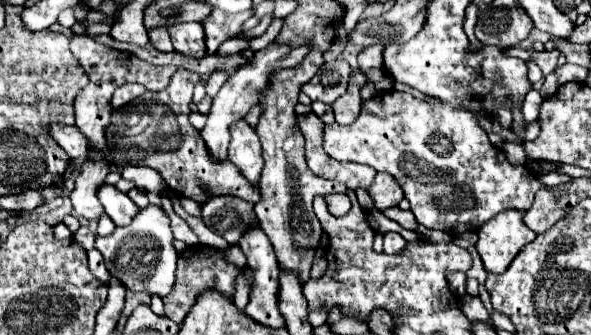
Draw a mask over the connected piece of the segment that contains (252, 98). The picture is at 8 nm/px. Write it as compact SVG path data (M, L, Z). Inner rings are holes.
M270 42L266 50L254 52L254 56L248 60L248 64L244 64L242 68L238 68L228 82L220 88L220 92L216 94L214 102L212 102L212 112L208 116L206 126L202 128L202 138L210 150L210 154L216 160L222 160L228 156L228 144L230 144L230 132L228 126L246 116L246 112L260 102L262 92L266 92L266 88L270 88L270 76L278 70L278 68L294 68L294 64L300 64L302 58L306 58L306 52L310 52L310 48L286 48L286 44L278 44L278 42Z

